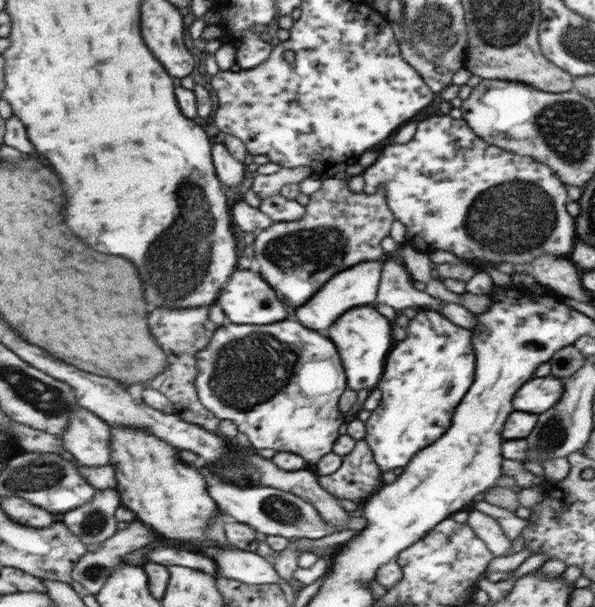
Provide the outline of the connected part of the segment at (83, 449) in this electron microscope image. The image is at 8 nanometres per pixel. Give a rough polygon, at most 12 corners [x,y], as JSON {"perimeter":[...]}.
{"perimeter":[[85,408],[59,436],[83,466],[111,465],[110,423]]}

